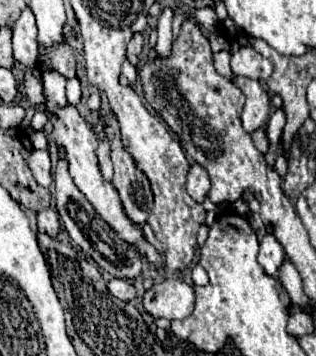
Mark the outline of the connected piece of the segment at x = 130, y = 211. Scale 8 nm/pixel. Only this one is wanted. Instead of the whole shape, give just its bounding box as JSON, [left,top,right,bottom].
[106,117,152,225]

